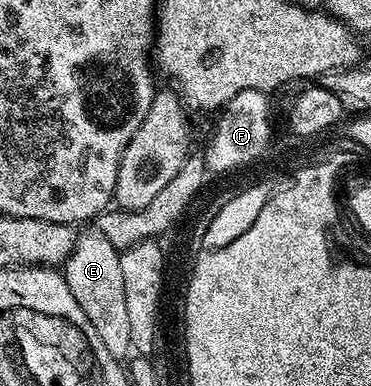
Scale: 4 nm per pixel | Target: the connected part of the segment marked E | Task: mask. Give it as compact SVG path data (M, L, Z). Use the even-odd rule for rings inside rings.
M80 233L73 252L61 267L61 273L69 284L69 292L73 292L73 300L81 304L81 312L85 312L85 317L89 319L89 324L93 324L97 336L101 336L101 344L105 344L109 356L123 360L132 353L132 348L129 340L129 315L125 304L125 279L121 277L119 255L120 251L109 244L103 234Z

